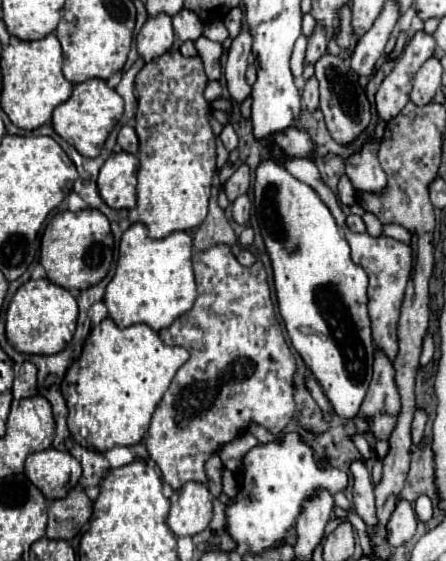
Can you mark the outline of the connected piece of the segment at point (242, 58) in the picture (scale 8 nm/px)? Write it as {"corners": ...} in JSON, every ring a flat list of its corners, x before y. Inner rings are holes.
{"corners":[[243,24,239,36,233,38,231,48,227,50,225,78,227,78,227,88,231,92,231,98,237,104,251,94,251,86,245,82,245,68,247,68,247,58,251,54,251,44,253,44,253,36,247,24]]}

